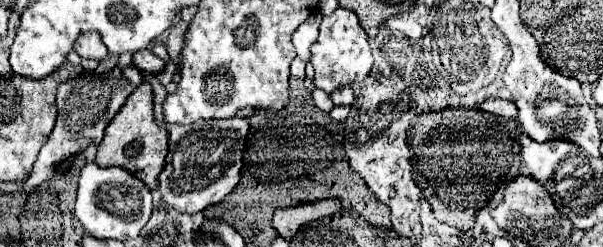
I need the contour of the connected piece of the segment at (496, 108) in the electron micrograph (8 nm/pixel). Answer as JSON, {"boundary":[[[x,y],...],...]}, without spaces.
{"boundary":[[[487,98],[485,102],[481,102],[479,108],[489,112],[489,114],[497,114],[497,116],[505,116],[505,118],[517,118],[517,108],[515,108],[515,104],[511,100]]]}

